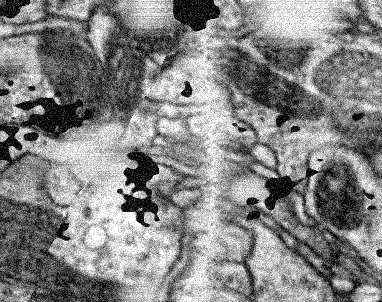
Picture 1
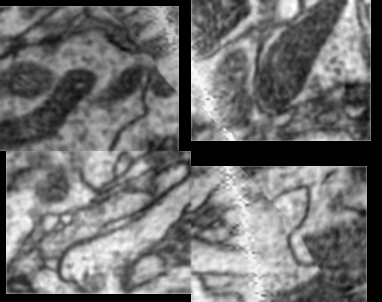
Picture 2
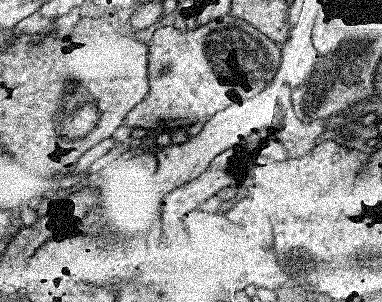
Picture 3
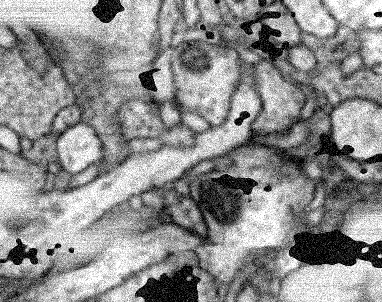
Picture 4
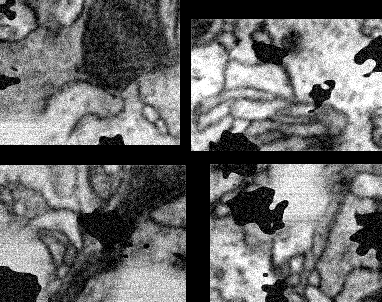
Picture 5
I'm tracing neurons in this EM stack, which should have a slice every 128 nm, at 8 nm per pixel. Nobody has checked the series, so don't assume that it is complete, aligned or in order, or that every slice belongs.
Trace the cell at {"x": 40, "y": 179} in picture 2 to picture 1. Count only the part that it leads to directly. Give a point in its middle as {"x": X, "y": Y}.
{"x": 340, "y": 196}

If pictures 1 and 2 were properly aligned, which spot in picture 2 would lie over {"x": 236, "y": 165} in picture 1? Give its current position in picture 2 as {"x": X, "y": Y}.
{"x": 160, "y": 168}

